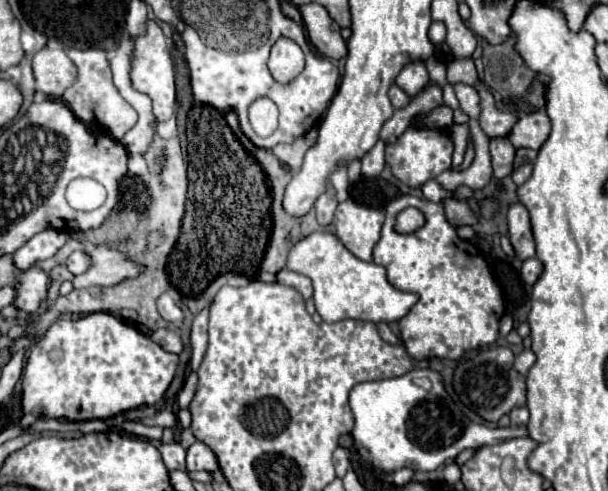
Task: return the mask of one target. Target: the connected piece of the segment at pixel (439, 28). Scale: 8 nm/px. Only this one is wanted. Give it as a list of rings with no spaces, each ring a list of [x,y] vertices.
[[[433,22],[429,28],[429,40],[433,44],[441,44],[445,42],[445,24],[443,22]]]

